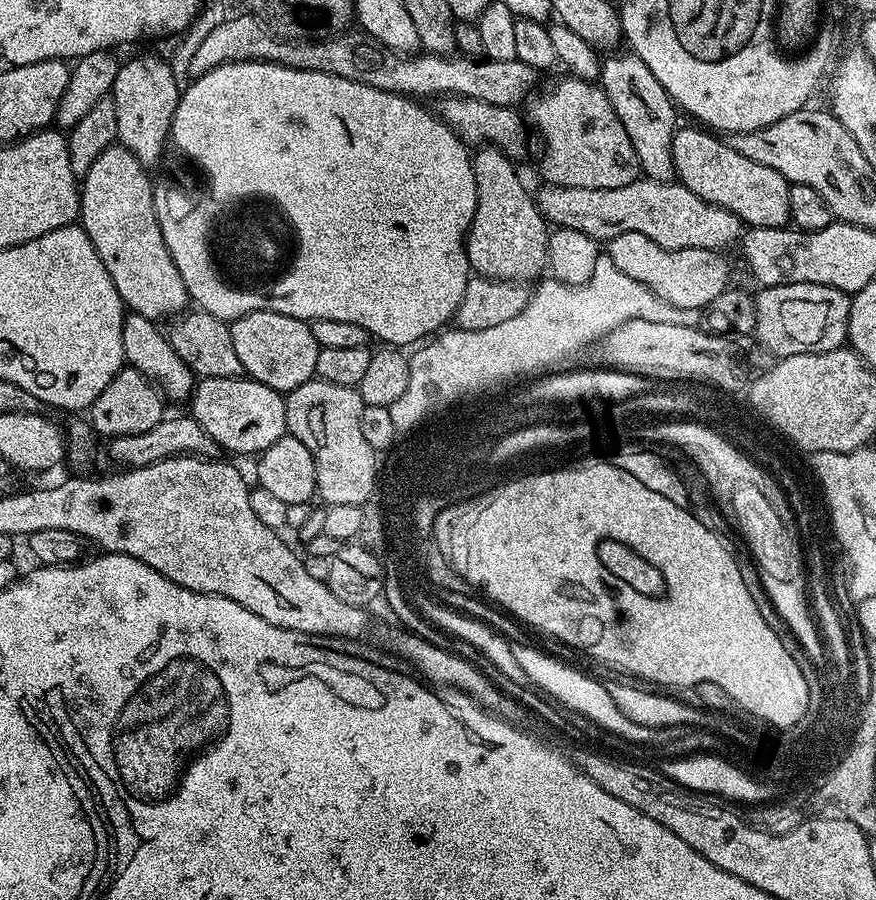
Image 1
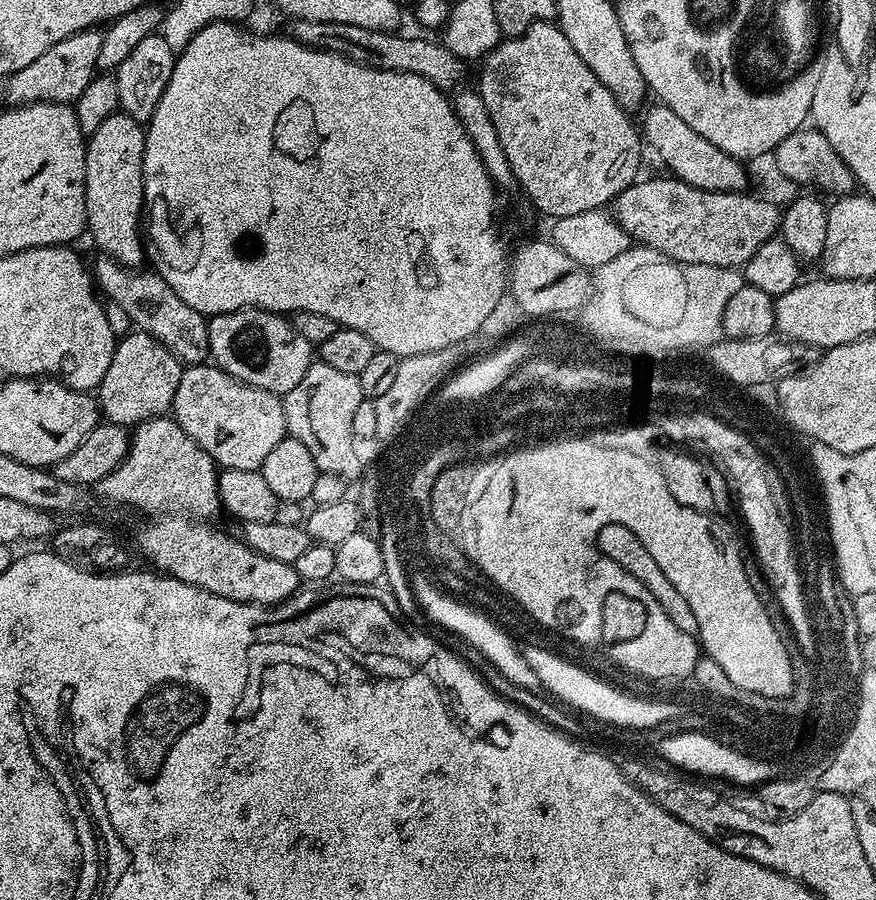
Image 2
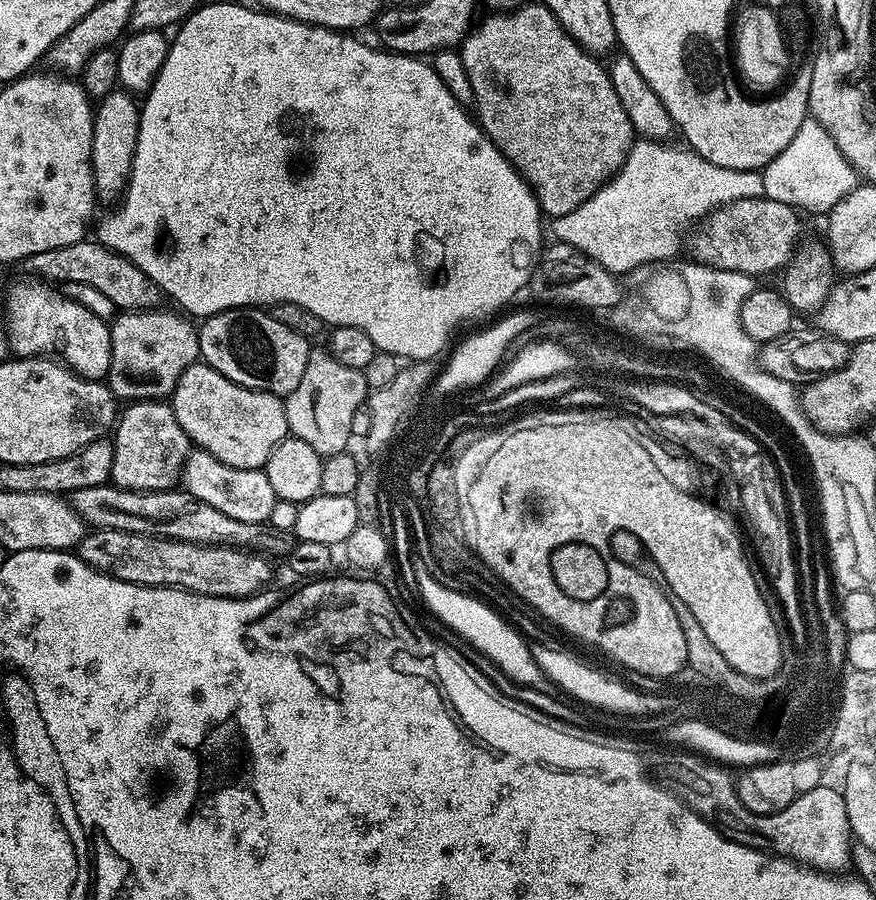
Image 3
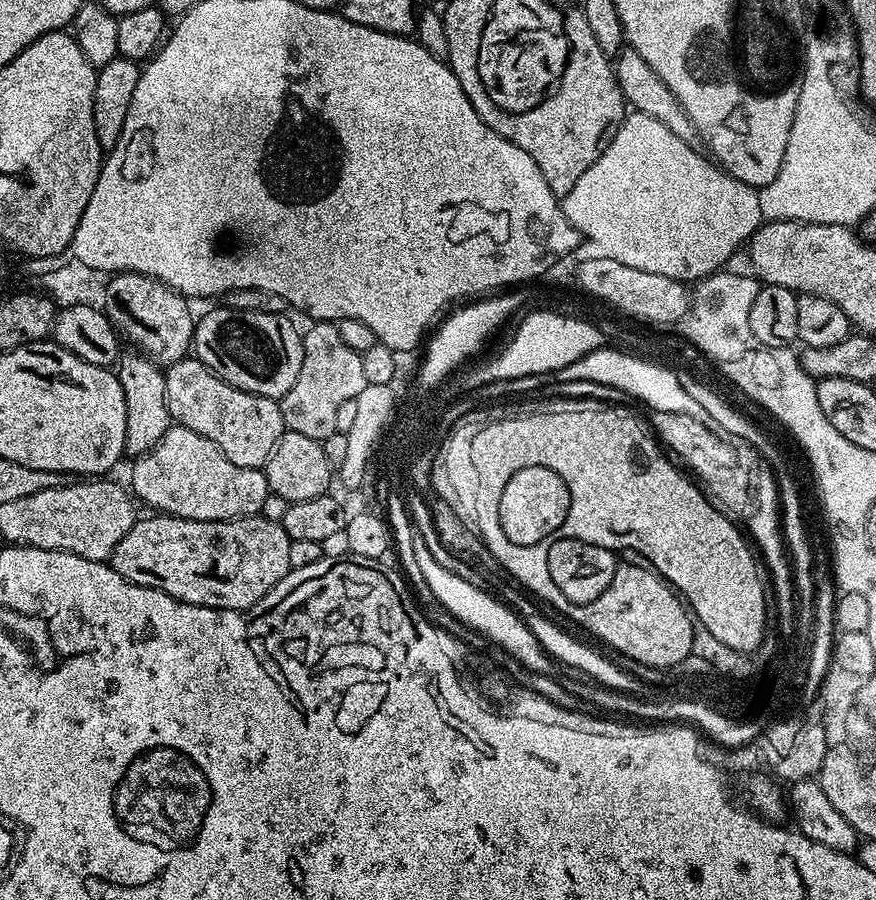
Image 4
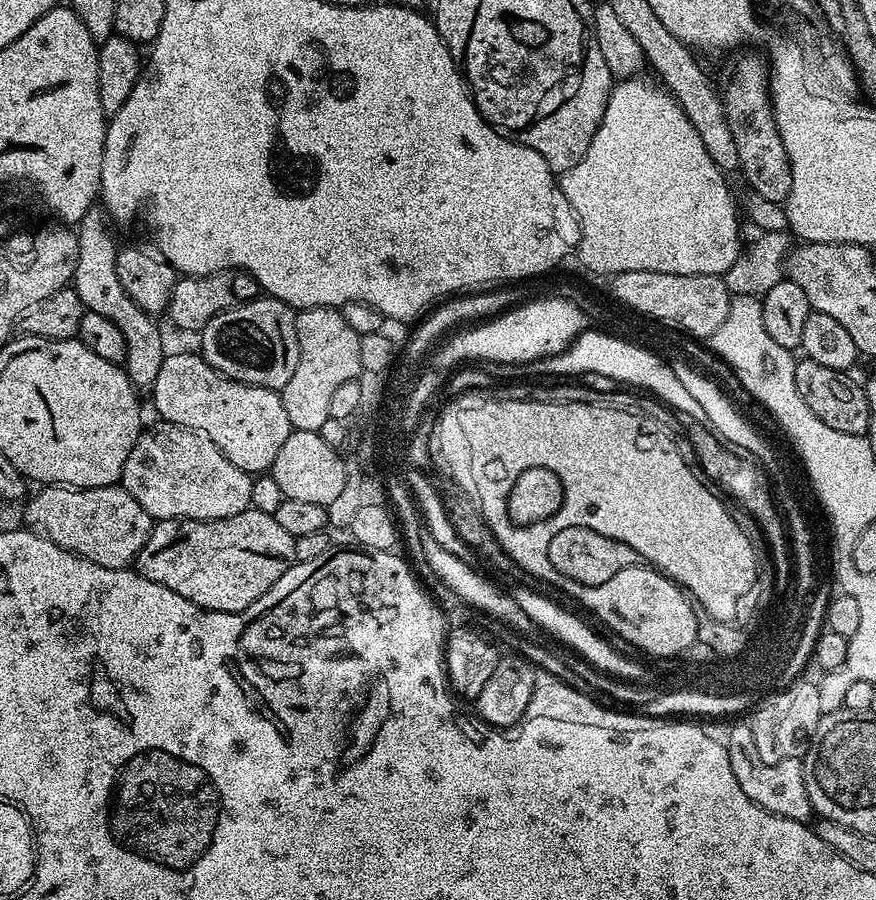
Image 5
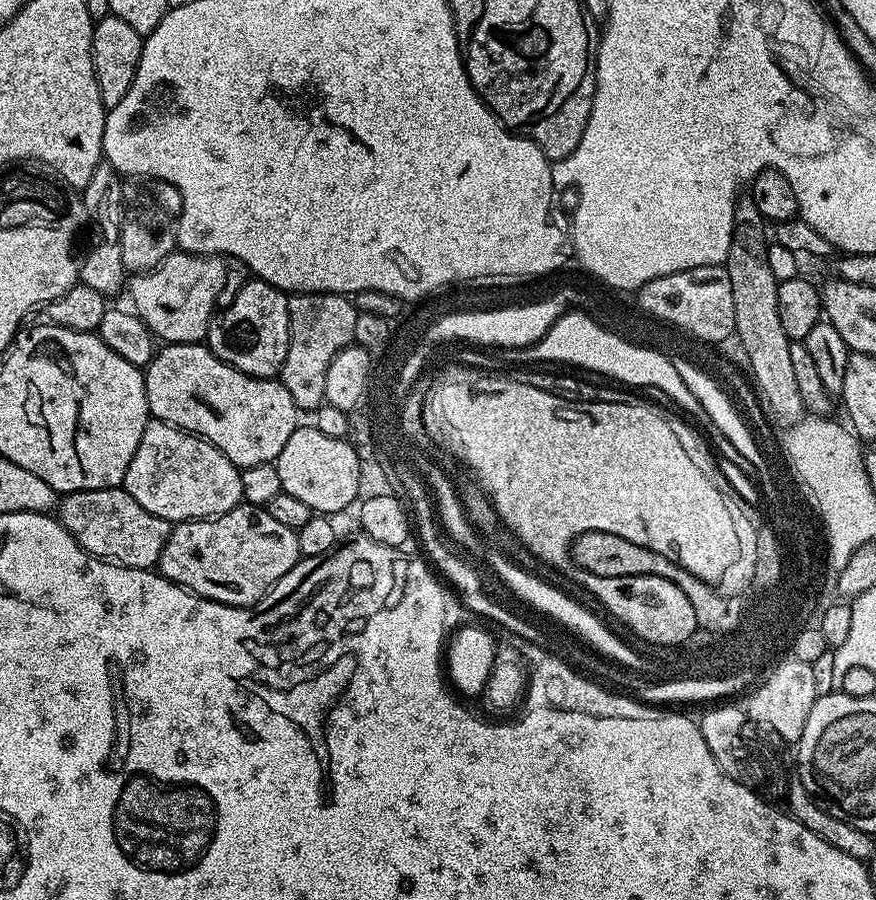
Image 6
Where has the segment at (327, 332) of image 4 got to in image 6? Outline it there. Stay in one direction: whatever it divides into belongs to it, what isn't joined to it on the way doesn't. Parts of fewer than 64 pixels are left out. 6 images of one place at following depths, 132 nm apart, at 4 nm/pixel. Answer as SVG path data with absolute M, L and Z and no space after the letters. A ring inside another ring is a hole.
M297 292L288 296L290 342L286 358L278 373L280 383L290 390L297 409L311 413L325 403L326 370L340 351L353 343L356 305L347 295L338 292Z

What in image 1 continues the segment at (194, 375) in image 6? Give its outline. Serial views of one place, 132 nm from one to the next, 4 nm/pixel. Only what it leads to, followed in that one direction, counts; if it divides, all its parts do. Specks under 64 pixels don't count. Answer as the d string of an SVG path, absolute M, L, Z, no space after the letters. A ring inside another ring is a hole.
M243 375L206 377L192 389L190 415L214 438L217 449L252 456L264 452L288 431L285 397L270 386Z

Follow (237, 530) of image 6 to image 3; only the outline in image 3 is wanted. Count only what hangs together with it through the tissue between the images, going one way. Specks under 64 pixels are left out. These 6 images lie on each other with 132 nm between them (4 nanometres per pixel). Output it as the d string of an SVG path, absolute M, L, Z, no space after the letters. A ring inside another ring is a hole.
M109 528L91 531L78 546L78 555L83 564L122 582L145 584L148 588L181 588L187 592L221 596L227 600L255 597L259 588L267 586L272 576L272 564L266 557L252 551L247 547L191 544Z

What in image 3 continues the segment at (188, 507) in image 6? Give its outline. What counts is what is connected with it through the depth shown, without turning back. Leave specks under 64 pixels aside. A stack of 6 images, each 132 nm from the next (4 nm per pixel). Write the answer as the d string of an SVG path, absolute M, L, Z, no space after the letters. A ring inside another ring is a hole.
M203 450L189 451L184 459L182 484L195 500L206 502L226 514L229 518L236 518L238 522L263 525L270 518L270 510L274 510L276 495L270 487L270 478L259 468L242 470L234 466L226 466L226 462L218 462L214 454Z

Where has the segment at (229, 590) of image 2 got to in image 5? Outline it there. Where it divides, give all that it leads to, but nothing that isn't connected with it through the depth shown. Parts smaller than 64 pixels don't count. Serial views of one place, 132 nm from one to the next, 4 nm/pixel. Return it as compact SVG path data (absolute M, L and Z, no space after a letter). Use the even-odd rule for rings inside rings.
M93 210L87 212L80 221L80 249L70 287L78 294L78 298L82 298L87 311L102 314L102 318L110 318L110 322L114 322L114 326L122 330L122 338L126 338L126 358L122 367L127 372L133 388L150 390L158 379L158 370L162 370L162 362L166 355L164 336L160 333L154 317L142 310L134 302L134 298L130 298L130 294L126 294L116 269L118 243L116 244L115 238L108 233L104 220L106 221L106 216L103 211Z

